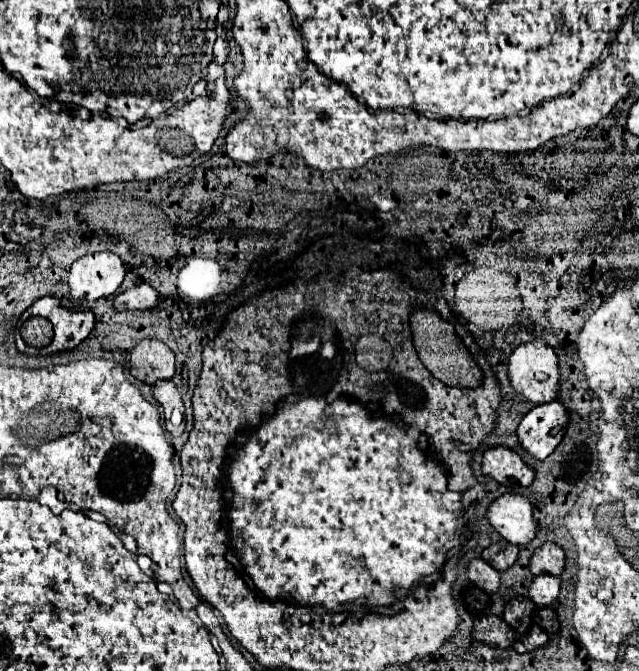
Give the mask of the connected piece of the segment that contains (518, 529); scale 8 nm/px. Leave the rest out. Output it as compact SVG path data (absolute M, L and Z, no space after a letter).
M504 493L486 509L486 521L512 545L526 545L536 535L532 505L524 495Z

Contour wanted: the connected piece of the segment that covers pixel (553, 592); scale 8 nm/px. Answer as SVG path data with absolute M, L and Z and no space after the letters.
M538 575L528 585L528 599L534 601L538 607L550 605L560 591L560 579L554 575Z

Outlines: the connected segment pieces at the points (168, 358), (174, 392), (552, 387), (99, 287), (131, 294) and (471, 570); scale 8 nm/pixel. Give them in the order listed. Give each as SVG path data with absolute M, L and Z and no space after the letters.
M144 339L130 353L130 371L146 385L154 385L158 379L172 379L174 353L162 341Z
M158 381L154 385L154 399L160 403L160 407L164 411L174 411L174 409L180 409L184 411L184 405L182 405L182 397L178 393L178 389L174 387L172 381Z
M544 341L516 347L508 359L508 379L516 393L534 405L556 399L558 359Z
M92 253L72 263L68 285L70 301L76 305L88 305L100 297L112 295L122 279L126 267L114 253Z
M140 283L140 285L130 287L124 293L116 295L114 309L116 311L126 311L126 309L152 309L152 307L156 307L156 303L158 303L158 293L148 283Z
M472 559L472 561L468 563L468 567L466 567L468 579L470 579L476 587L484 589L486 593L496 593L496 591L498 591L500 575L494 575L494 573L498 573L498 571L496 571L494 567L490 567L484 559Z

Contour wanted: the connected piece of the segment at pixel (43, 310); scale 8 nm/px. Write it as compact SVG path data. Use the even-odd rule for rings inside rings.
M42 297L38 299L34 305L30 305L22 317L19 324L23 323L32 315L40 315L46 317L52 327L54 327L54 339L48 347L35 348L24 343L20 334L15 335L15 344L21 353L29 356L47 356L58 351L68 351L74 349L80 341L84 341L88 337L88 333L94 327L94 315L92 311L68 311L64 307L60 307L58 299L54 297Z

